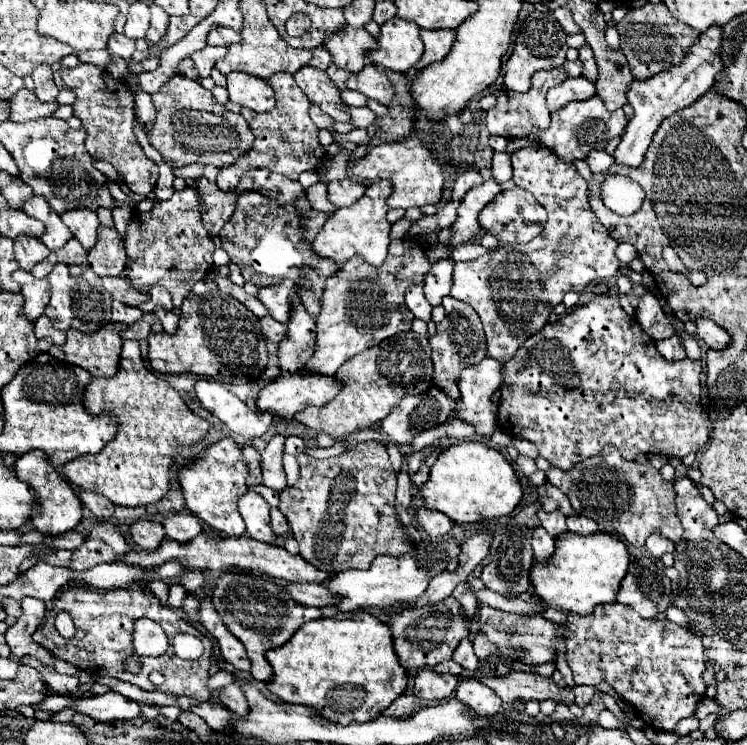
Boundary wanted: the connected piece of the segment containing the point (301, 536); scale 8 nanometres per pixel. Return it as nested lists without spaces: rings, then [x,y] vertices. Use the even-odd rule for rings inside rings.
[[[361,442],[347,452],[315,460],[299,454],[301,480],[295,488],[281,492],[279,510],[299,542],[301,556],[325,572],[345,572],[351,568],[369,568],[381,554],[401,556],[413,550],[403,528],[395,520],[397,474],[389,464],[389,454],[381,442]]]

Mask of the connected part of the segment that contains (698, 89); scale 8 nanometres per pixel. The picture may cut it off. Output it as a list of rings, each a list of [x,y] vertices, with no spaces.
[[[711,26],[689,48],[689,52],[685,54],[681,64],[677,64],[677,66],[657,74],[657,76],[651,76],[649,80],[633,80],[631,82],[631,86],[627,90],[627,100],[633,106],[633,118],[629,120],[629,124],[625,128],[625,134],[623,134],[623,140],[621,140],[621,144],[617,146],[615,154],[613,154],[615,162],[627,164],[627,166],[639,166],[645,158],[645,152],[647,152],[647,148],[651,144],[651,138],[653,138],[655,130],[659,128],[659,124],[667,116],[671,116],[673,112],[691,106],[701,94],[705,94],[713,86],[713,82],[715,82],[713,76],[717,76],[723,68],[721,54],[719,54],[721,40],[723,40],[721,28]]]

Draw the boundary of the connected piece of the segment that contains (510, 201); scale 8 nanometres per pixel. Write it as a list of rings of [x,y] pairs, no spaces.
[[[511,188],[511,190],[499,192],[495,196],[495,200],[489,202],[479,212],[479,226],[485,232],[493,234],[501,244],[521,244],[521,242],[533,240],[545,226],[545,220],[547,220],[545,208],[535,200],[535,196],[531,192],[521,190],[521,188]]]

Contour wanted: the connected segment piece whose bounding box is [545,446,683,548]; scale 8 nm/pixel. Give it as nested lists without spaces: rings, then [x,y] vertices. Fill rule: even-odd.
[[[605,446],[599,456],[591,456],[575,464],[571,470],[549,468],[547,482],[557,486],[571,502],[579,516],[591,518],[601,526],[601,532],[623,536],[629,544],[641,548],[651,534],[661,534],[673,542],[681,540],[683,528],[675,514],[673,484],[665,482],[649,462],[639,464],[625,460],[613,446]]]

